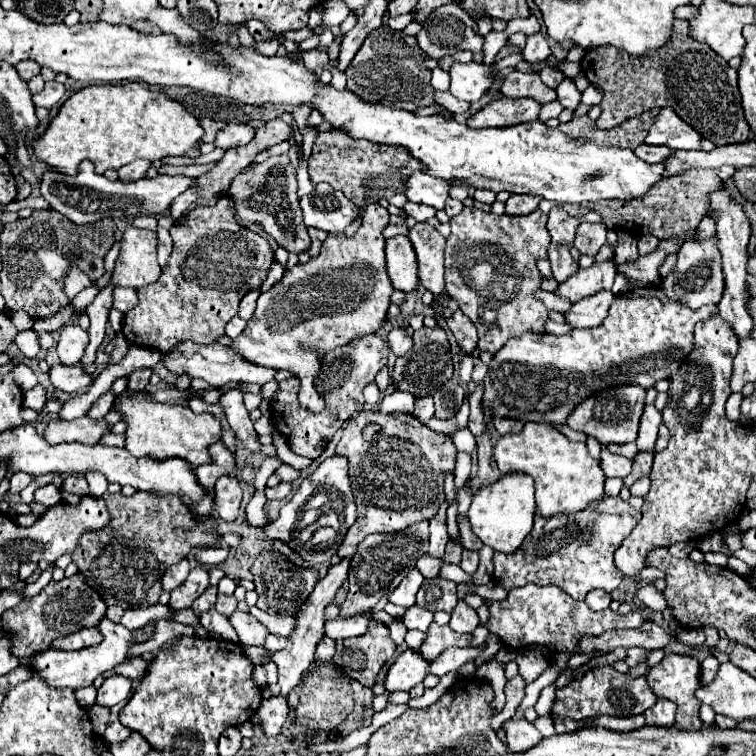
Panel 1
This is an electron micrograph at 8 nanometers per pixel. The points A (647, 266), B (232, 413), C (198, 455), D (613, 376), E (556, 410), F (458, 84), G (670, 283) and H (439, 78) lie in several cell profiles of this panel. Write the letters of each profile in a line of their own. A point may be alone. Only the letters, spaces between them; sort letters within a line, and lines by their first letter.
A
B
C
D E
F
G
H

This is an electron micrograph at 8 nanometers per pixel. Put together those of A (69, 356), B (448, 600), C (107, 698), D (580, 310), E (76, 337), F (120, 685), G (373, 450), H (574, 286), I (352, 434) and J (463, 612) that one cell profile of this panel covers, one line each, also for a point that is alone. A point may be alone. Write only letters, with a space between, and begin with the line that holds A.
A E
B
C F
D
G I
H
J

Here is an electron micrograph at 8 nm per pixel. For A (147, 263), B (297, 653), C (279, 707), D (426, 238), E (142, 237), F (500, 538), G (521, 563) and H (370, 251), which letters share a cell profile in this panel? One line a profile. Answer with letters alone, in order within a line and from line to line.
A E
B
C
D
F
G
H

